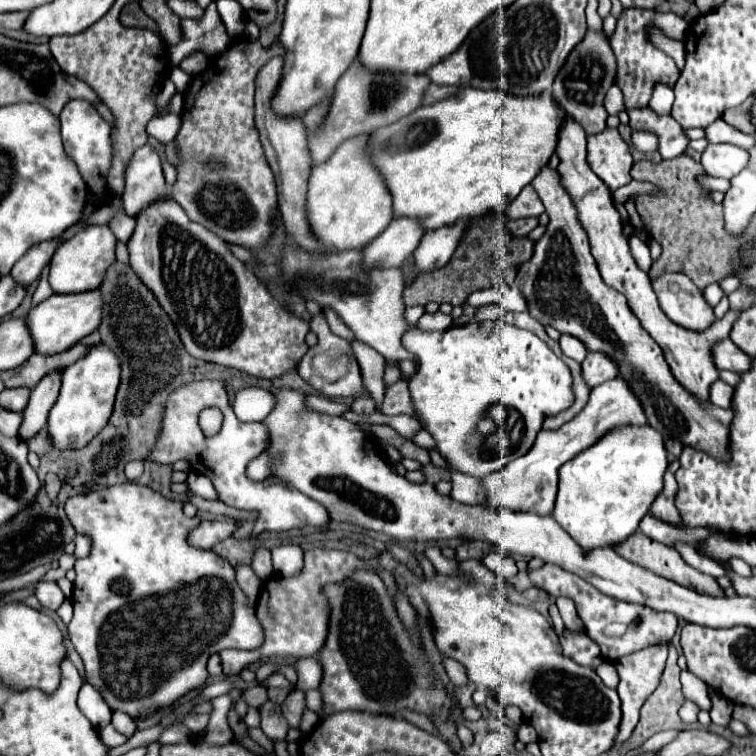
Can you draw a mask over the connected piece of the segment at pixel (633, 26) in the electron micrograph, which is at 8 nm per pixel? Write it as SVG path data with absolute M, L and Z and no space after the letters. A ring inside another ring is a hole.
M639 8L623 10L621 18L617 20L617 30L611 36L611 48L613 48L615 58L617 58L617 74L619 74L617 86L623 90L627 110L645 108L649 98L651 98L653 86L657 82L665 82L665 84L673 86L679 78L679 68L675 66L673 58L669 58L665 52L657 50L647 40L645 28L649 24L659 26L663 32L667 32L667 36L675 36L675 38L681 38L687 32L687 22L673 12L655 12L655 10L639 10Z

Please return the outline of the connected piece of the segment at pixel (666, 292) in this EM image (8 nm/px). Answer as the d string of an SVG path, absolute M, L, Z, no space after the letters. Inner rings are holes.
M661 274L651 280L651 286L657 294L659 306L675 324L689 330L703 330L715 320L713 308L703 302L701 290L697 290L687 274Z

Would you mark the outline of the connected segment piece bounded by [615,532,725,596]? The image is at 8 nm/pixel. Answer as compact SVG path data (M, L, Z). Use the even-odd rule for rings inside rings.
M635 532L631 538L627 538L627 542L615 546L615 550L617 550L619 554L623 554L623 558L627 558L629 562L635 562L635 564L639 564L639 566L643 566L643 568L647 568L647 570L651 570L651 572L655 572L655 574L659 574L659 576L663 576L663 578L667 578L667 580L673 580L673 582L677 582L677 584L681 584L681 586L687 586L687 588L691 588L691 590L695 590L695 592L699 592L699 594L725 596L723 588L717 584L717 580L715 580L713 576L707 576L707 574L701 574L701 572L693 570L691 566L687 566L687 564L683 562L681 554L679 554L675 548L665 546L665 544L661 544L661 542L655 542L655 540L647 538L647 536L641 534L641 532Z

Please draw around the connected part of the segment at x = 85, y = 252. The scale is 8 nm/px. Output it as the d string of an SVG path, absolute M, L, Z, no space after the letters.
M89 226L87 230L75 234L71 240L63 242L53 254L49 266L49 284L57 294L77 294L89 292L103 280L103 270L115 260L115 236L109 226Z

